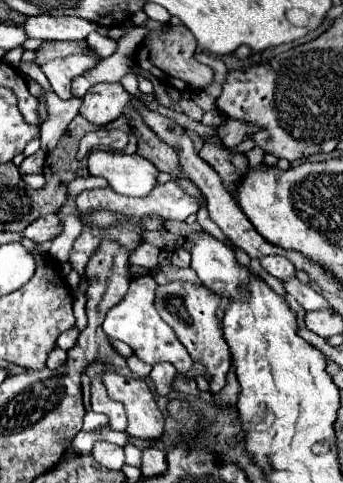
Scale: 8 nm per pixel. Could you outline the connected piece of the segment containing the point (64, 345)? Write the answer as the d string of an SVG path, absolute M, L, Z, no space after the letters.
M74 325L70 331L66 329L60 337L58 337L58 341L56 341L56 347L60 347L60 349L70 349L70 347L74 347L74 343L76 343L76 339L78 339L78 333L80 333L80 329Z

